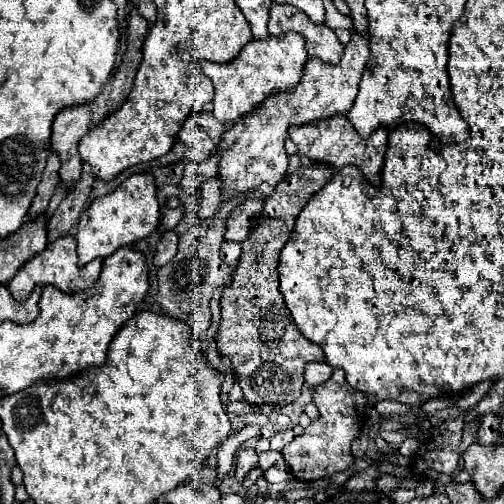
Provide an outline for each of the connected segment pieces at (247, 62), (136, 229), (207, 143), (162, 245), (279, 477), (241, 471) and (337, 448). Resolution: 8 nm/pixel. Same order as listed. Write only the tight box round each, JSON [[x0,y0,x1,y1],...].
[[200,33,308,125],[78,173,160,267],[178,113,222,163],[152,231,178,267],[264,460,290,483],[234,451,258,481],[282,369,368,481]]

